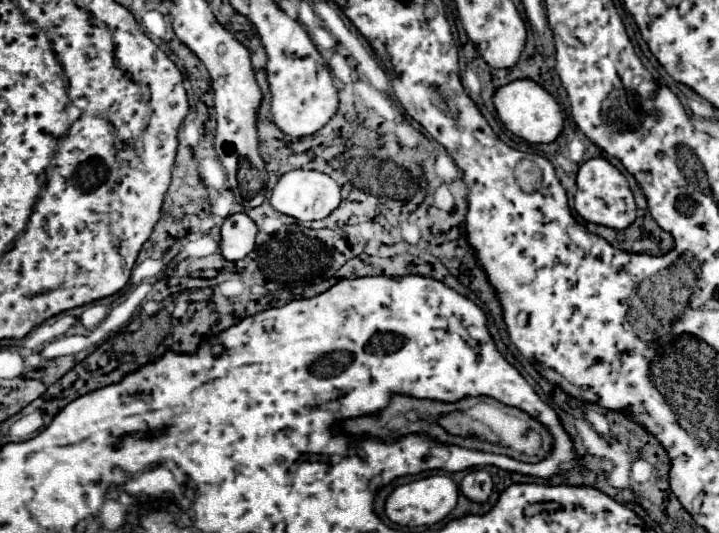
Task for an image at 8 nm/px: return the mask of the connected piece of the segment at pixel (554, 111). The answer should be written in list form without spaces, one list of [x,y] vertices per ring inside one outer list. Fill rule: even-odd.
[[[514,81],[514,83],[500,87],[494,95],[494,105],[506,129],[526,139],[528,143],[552,143],[564,127],[560,105],[548,91],[544,91],[534,81]]]

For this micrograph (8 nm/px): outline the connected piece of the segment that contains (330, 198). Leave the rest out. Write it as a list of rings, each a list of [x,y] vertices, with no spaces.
[[[294,169],[288,171],[286,175],[280,177],[276,187],[272,189],[270,195],[270,205],[284,213],[290,215],[298,221],[316,221],[328,217],[338,205],[340,205],[340,187],[330,175],[324,175],[320,171],[304,171],[304,169]]]

